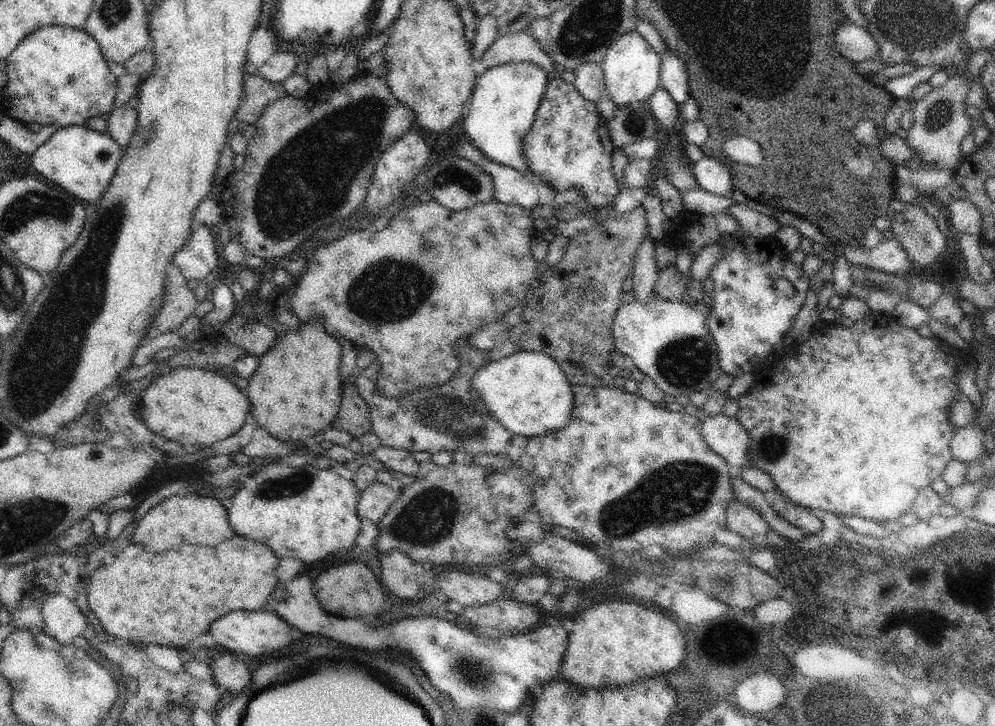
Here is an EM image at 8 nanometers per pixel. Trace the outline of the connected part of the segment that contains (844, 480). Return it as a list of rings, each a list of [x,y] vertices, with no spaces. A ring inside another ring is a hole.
[[[871,312],[863,321],[858,321],[852,327],[845,327],[836,318],[824,320],[818,327],[810,332],[808,340],[789,348],[780,359],[782,370],[778,374],[754,384],[745,396],[735,404],[732,414],[740,421],[740,424],[751,434],[751,457],[753,466],[770,474],[778,485],[781,495],[787,496],[793,503],[802,505],[809,510],[836,513],[838,515],[858,516],[872,521],[884,522],[898,519],[902,514],[910,510],[914,500],[924,488],[928,488],[934,480],[942,478],[942,472],[952,457],[950,442],[957,430],[951,425],[949,415],[956,403],[960,400],[958,388],[958,372],[960,366],[964,366],[968,360],[978,362],[973,358],[960,357],[960,353],[942,339],[935,336],[927,338],[921,336],[916,329],[902,326],[893,315]]]

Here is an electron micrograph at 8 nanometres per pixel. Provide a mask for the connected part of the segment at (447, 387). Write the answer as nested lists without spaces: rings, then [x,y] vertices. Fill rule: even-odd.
[[[468,348],[468,354],[464,356],[458,352],[458,372],[447,383],[433,389],[416,391],[403,399],[388,399],[377,389],[380,375],[378,360],[365,371],[359,371],[355,385],[368,403],[373,432],[380,438],[381,444],[395,449],[408,449],[412,453],[437,453],[440,450],[464,451],[476,456],[505,453],[513,432],[506,430],[491,416],[477,391],[471,386],[476,370],[490,363],[486,362],[486,356],[486,352],[476,352],[474,348]]]

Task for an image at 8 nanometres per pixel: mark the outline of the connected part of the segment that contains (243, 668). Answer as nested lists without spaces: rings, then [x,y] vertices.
[[[221,650],[221,653],[224,654],[221,660],[211,662],[214,684],[221,692],[222,688],[234,688],[230,692],[242,692],[242,688],[250,682],[247,665],[230,651]]]

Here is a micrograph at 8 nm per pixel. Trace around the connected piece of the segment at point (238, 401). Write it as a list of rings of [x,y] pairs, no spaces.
[[[178,367],[159,376],[139,398],[139,418],[159,439],[210,445],[236,434],[251,408],[249,398],[214,371]]]

